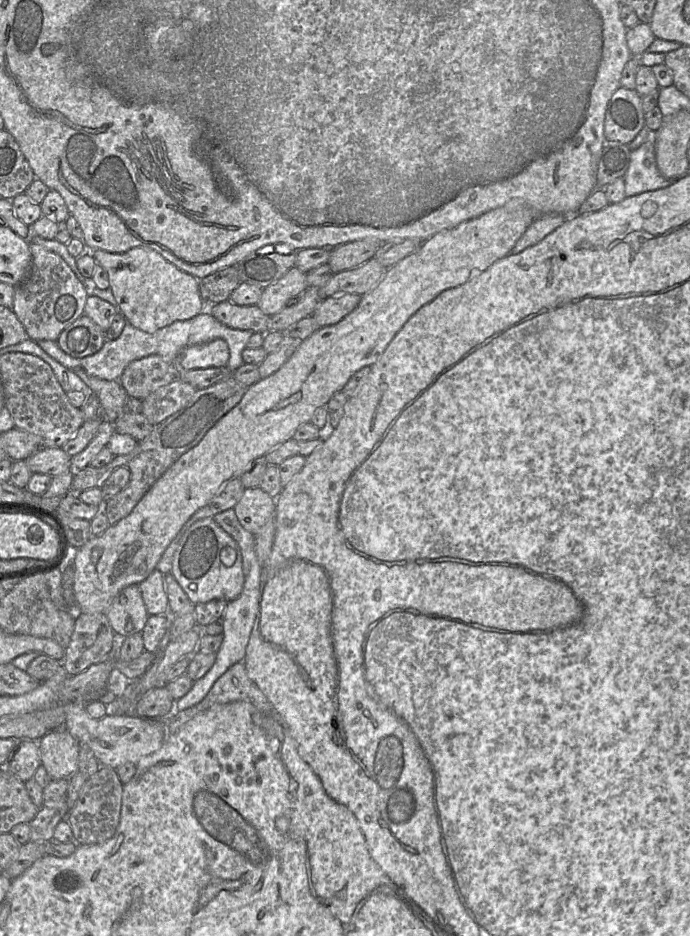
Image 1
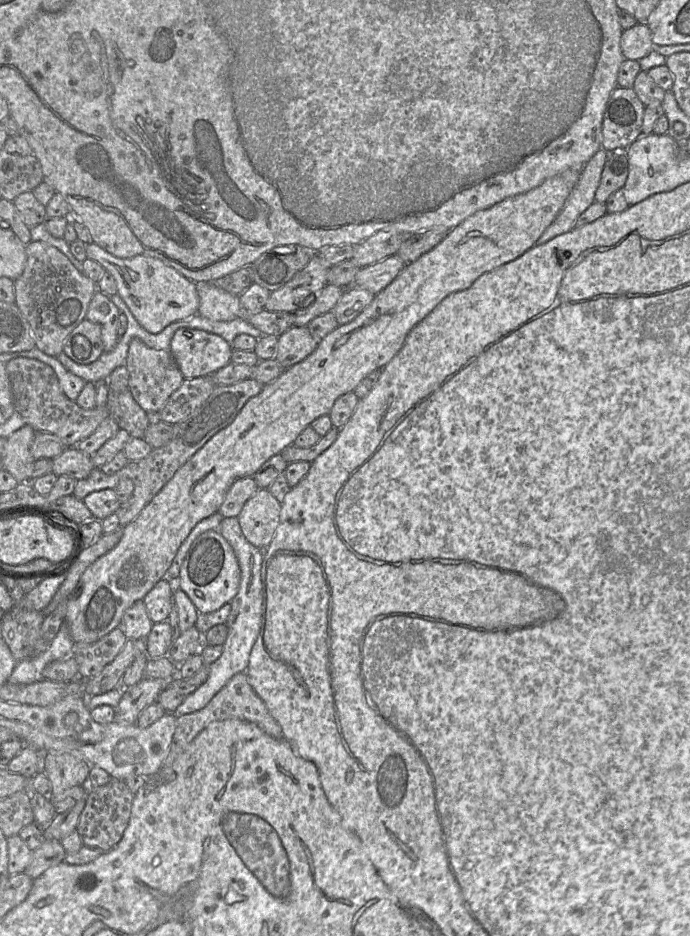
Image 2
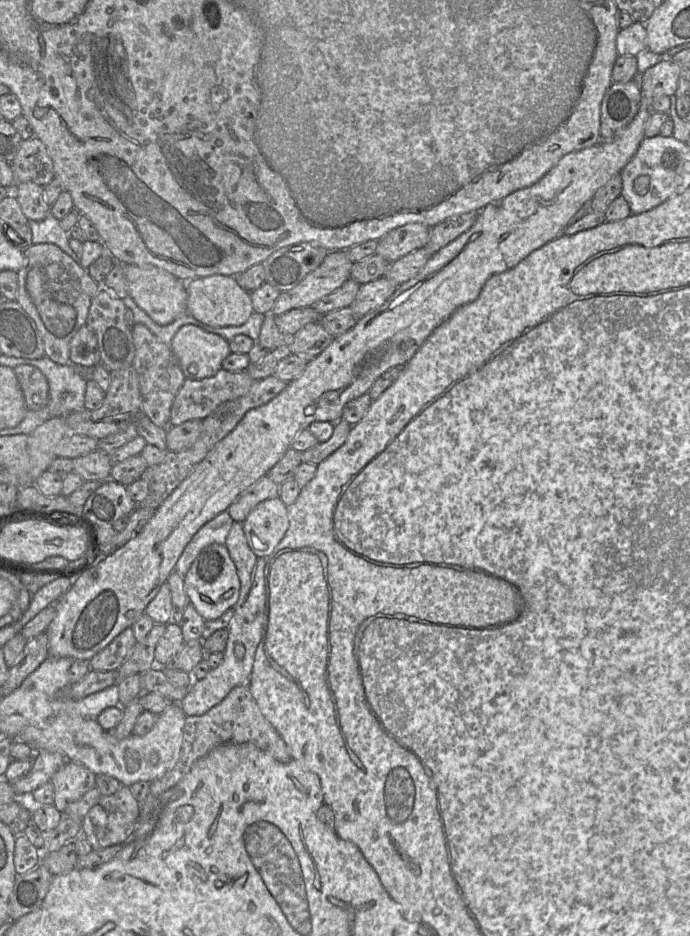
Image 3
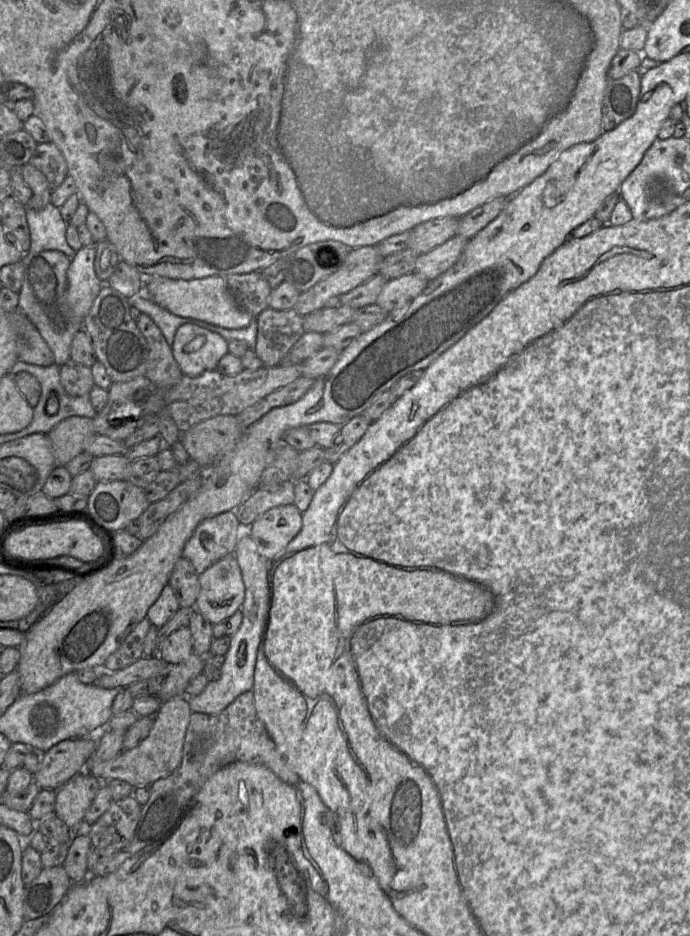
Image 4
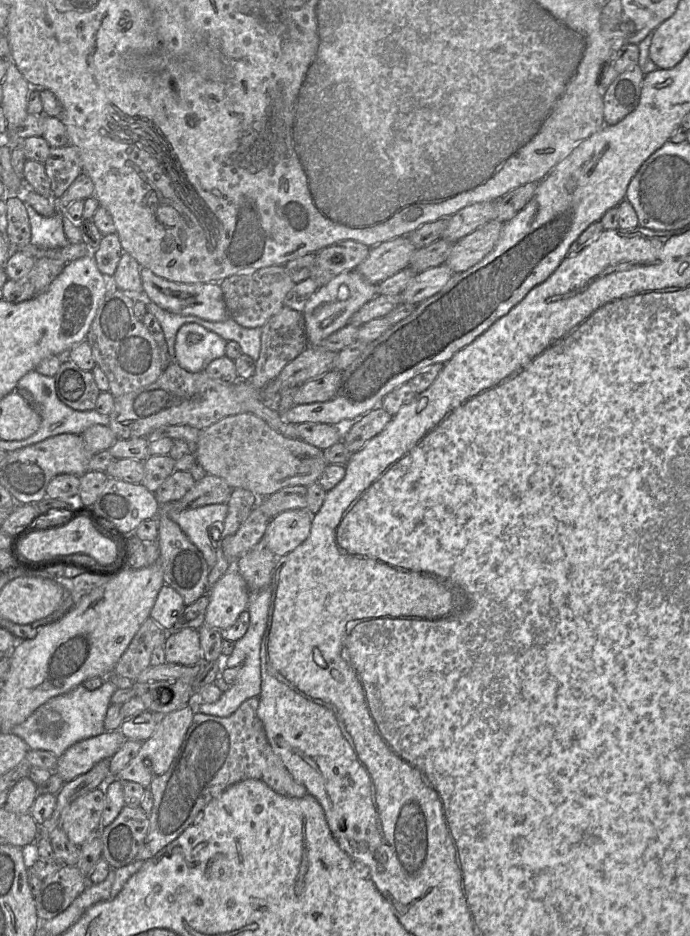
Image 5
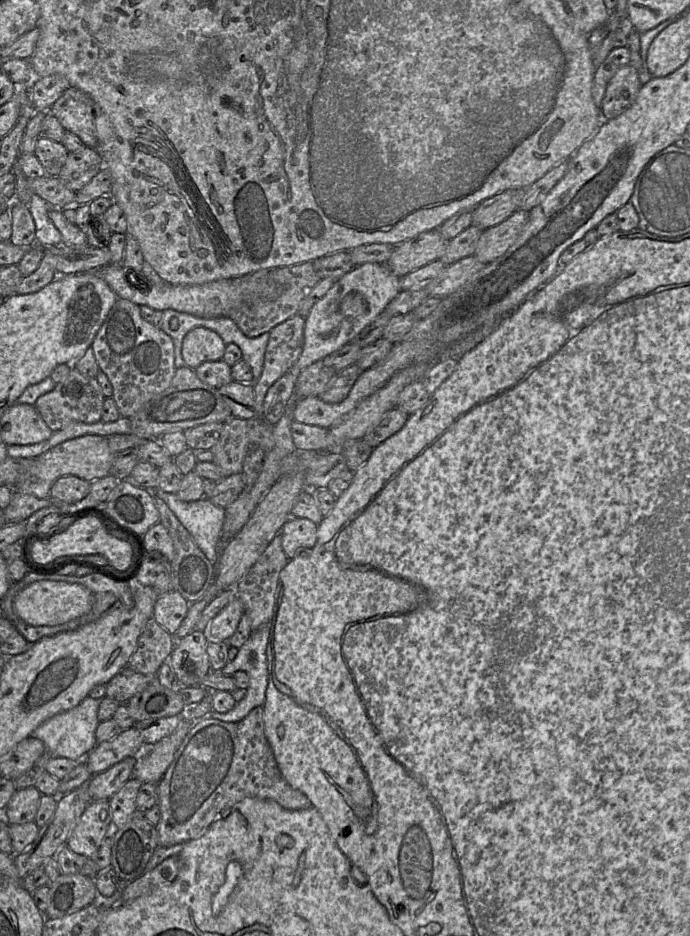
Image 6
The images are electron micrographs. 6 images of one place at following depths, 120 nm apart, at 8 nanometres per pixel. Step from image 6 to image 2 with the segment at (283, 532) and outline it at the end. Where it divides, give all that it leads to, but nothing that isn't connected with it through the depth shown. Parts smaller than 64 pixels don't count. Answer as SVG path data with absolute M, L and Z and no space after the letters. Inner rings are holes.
M265 488L246 501L237 518L253 546L264 550L270 544L280 521L280 511L281 503Z

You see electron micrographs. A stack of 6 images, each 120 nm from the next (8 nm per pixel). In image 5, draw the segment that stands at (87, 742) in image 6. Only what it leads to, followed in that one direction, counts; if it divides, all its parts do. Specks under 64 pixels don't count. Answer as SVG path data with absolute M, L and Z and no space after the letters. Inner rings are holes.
M107 679L93 691L79 685L67 693L49 699L24 722L14 726L11 733L22 738L30 749L48 751L58 758L73 744L104 733L104 719L116 690L117 687Z

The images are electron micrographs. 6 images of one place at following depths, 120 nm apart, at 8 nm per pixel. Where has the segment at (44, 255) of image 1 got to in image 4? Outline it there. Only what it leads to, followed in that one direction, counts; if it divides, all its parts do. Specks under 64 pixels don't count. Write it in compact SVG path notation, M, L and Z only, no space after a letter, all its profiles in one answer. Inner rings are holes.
M47 250L24 253L24 274L19 292L20 310L37 328L54 355L54 364L61 366L70 360L74 335L83 328L84 318L75 316L66 300L67 272L70 259L62 252Z

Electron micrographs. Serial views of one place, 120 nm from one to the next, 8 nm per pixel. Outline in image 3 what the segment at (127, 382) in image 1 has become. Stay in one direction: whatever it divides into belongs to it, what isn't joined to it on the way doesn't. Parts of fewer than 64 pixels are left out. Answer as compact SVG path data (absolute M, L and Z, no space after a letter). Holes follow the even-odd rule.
M134 324L132 337L135 346L132 367L139 379L142 413L156 426L167 429L170 427L169 419L173 401L186 378L171 348L153 335L144 324Z

